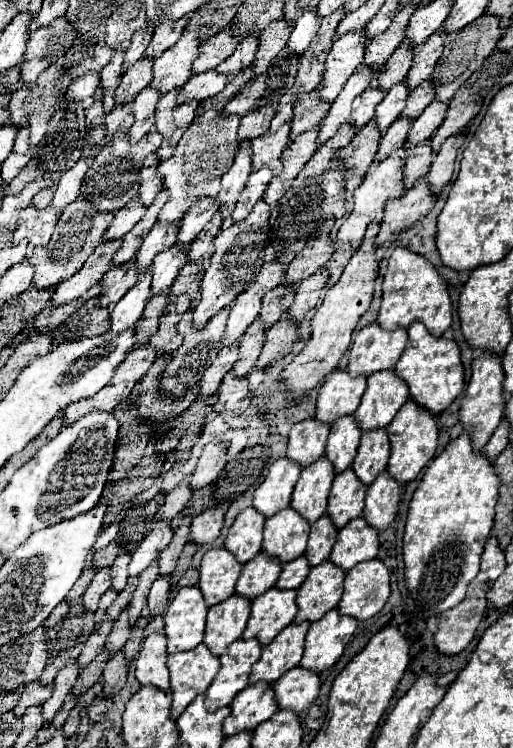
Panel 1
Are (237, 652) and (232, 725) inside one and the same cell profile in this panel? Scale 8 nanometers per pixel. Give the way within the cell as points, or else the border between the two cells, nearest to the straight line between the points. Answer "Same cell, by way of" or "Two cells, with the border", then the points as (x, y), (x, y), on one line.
Two cells, with the border (229, 707), (229, 705), (232, 703), (232, 700), (236, 697), (236, 694), (244, 690), (246, 686), (249, 686), (249, 684)

